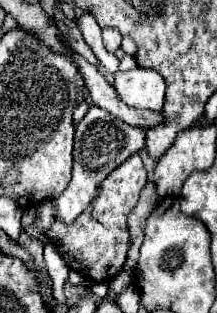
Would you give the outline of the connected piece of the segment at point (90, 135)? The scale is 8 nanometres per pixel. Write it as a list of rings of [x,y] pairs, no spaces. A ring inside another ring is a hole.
[[[91,106],[89,112],[83,116],[83,120],[75,126],[75,150],[73,150],[73,178],[69,186],[63,190],[61,196],[53,200],[55,218],[71,224],[93,200],[97,186],[131,154],[139,152],[145,146],[145,130],[131,126],[127,122],[121,122],[113,118],[107,110],[101,110],[97,106]]]

